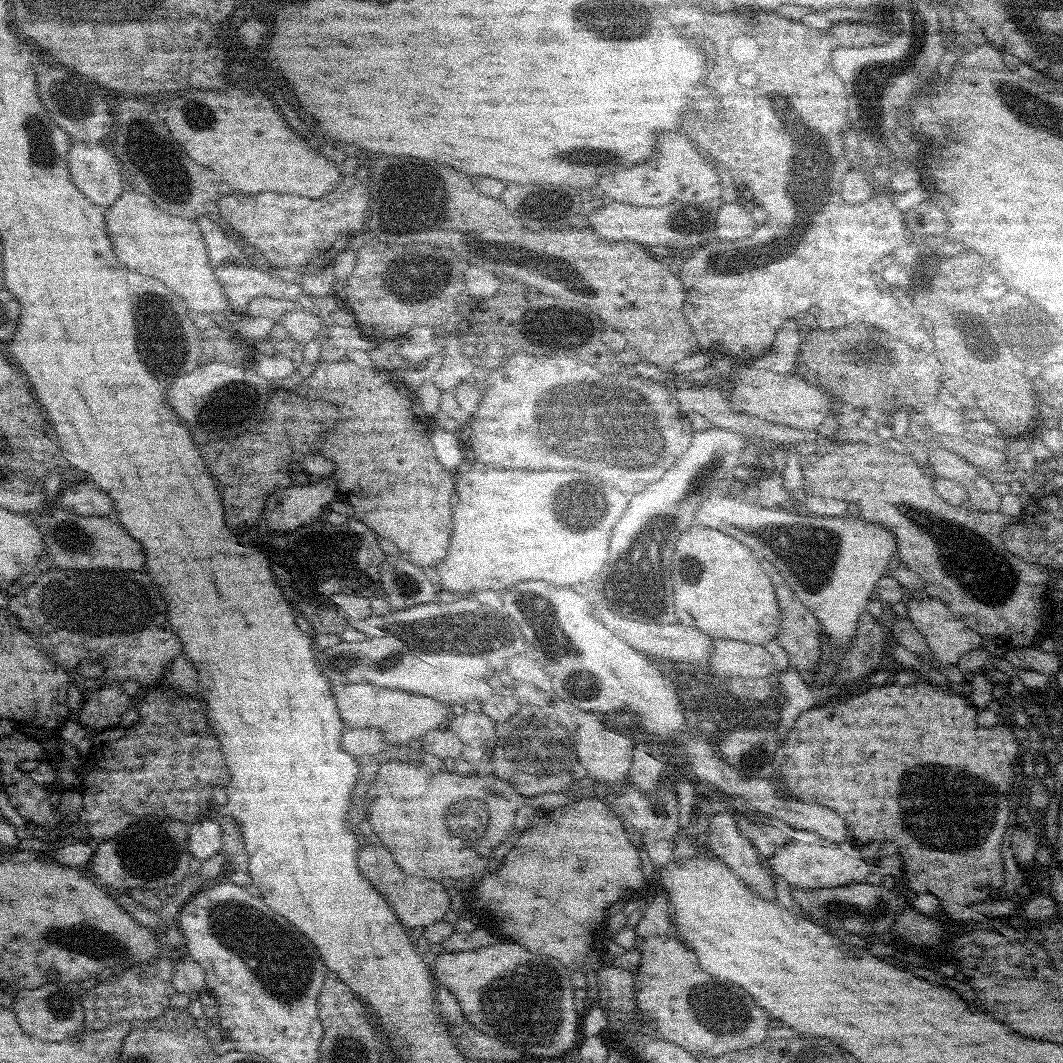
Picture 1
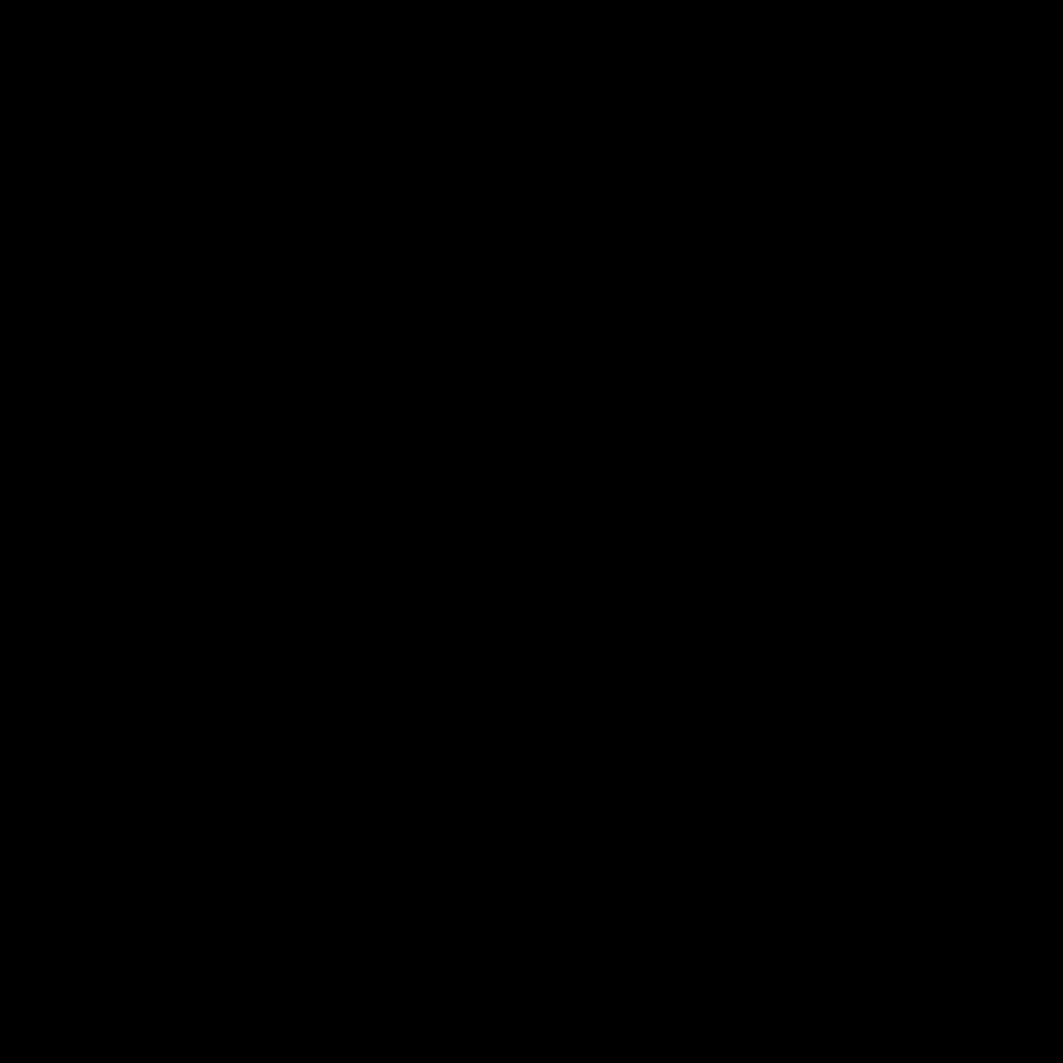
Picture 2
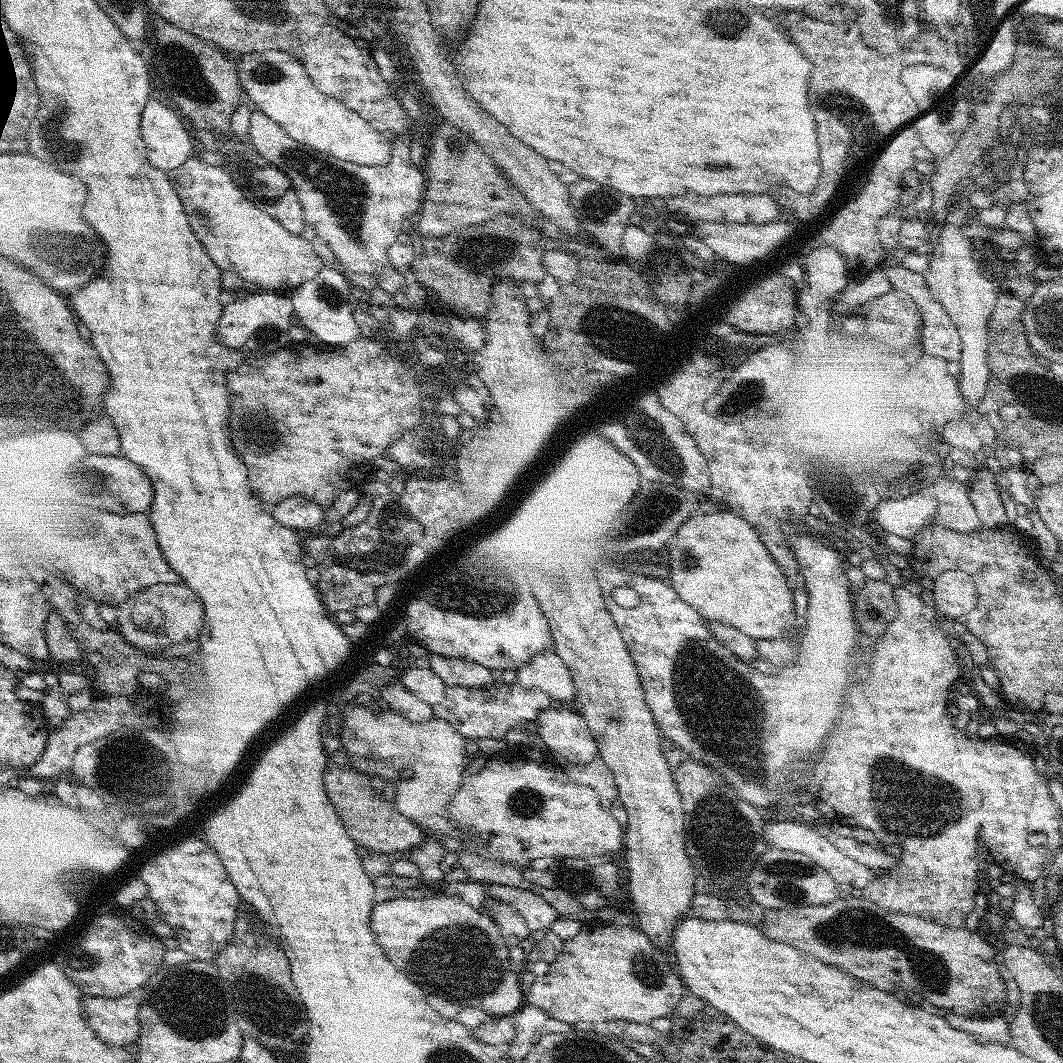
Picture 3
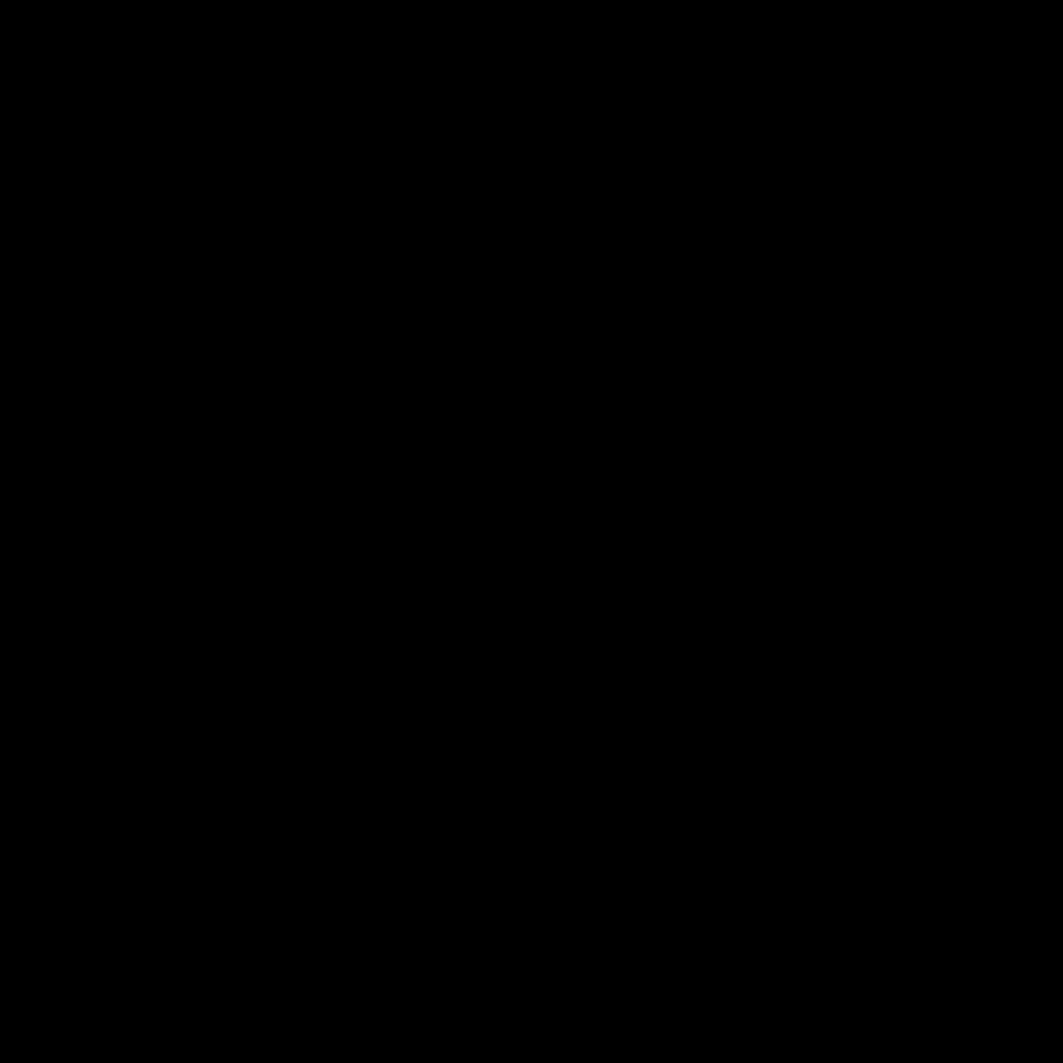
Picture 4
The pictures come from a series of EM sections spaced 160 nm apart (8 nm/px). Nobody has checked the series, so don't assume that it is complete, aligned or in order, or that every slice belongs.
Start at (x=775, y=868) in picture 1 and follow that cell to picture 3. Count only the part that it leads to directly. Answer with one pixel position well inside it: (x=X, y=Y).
(x=787, y=836)

